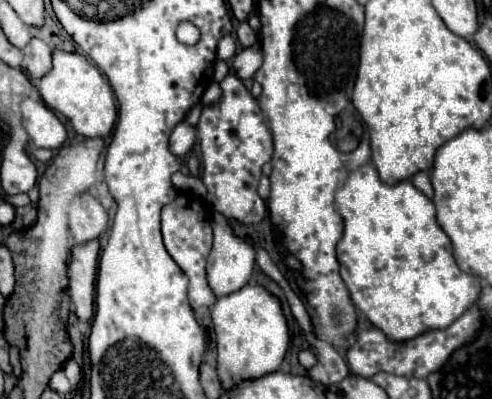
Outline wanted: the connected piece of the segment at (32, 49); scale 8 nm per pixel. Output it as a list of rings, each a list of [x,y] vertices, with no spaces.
[[[30,39],[30,43],[24,47],[24,71],[32,79],[44,77],[52,69],[52,51],[42,39]]]

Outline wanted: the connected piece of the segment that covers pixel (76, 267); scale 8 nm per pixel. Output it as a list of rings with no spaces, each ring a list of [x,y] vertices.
[[[92,239],[70,249],[68,261],[68,295],[80,321],[90,321],[94,315],[94,281],[100,253],[100,239]]]

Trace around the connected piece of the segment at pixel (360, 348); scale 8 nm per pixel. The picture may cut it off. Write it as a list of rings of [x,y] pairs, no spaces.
[[[476,307],[466,311],[448,329],[428,331],[406,343],[390,343],[384,337],[384,333],[380,333],[378,329],[360,331],[356,335],[356,343],[346,351],[346,361],[348,361],[350,371],[360,377],[372,377],[378,371],[386,371],[392,375],[404,375],[404,377],[428,377],[432,369],[440,369],[440,365],[444,365],[444,361],[448,359],[448,353],[452,353],[456,345],[464,345],[464,341],[472,337],[472,329],[476,329]]]

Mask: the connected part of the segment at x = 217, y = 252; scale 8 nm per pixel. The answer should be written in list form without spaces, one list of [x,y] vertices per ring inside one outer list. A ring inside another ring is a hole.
[[[214,213],[214,219],[212,219],[212,229],[214,229],[214,247],[208,255],[208,267],[206,267],[206,273],[208,273],[208,285],[212,289],[212,293],[216,297],[224,297],[228,293],[234,293],[234,291],[240,291],[252,277],[252,271],[254,271],[254,249],[242,241],[240,237],[236,237],[228,225],[228,221]]]

